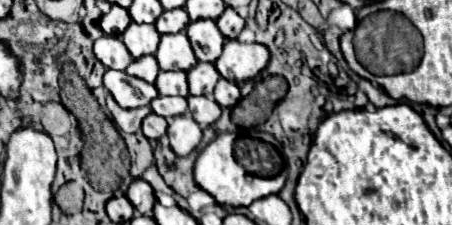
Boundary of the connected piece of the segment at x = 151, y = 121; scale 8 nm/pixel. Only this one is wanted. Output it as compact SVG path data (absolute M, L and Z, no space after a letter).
M148 114L144 120L142 120L142 132L146 138L160 138L166 134L166 120L158 114Z

